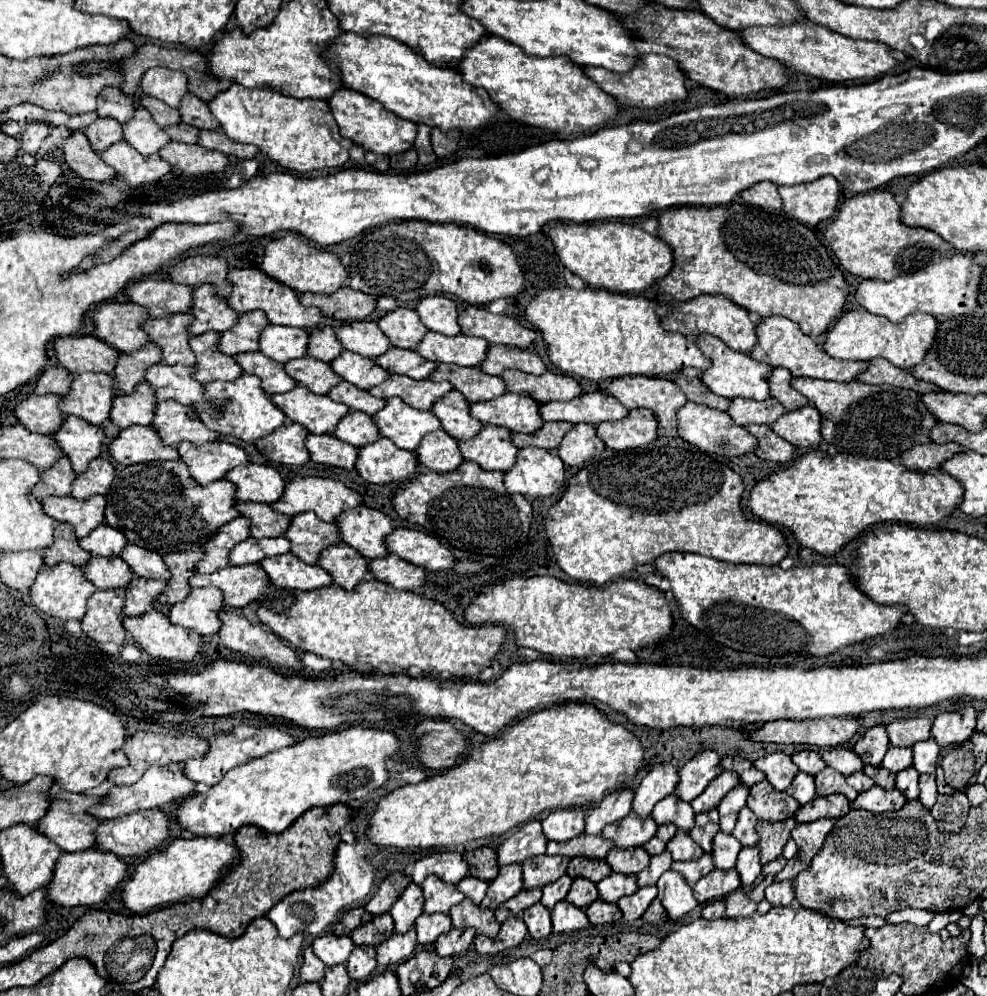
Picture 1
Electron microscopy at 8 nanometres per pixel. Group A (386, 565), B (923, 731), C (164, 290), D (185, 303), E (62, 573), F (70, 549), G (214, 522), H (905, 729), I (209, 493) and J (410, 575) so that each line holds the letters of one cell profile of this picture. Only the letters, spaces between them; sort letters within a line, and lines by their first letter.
A J
B H
C D
E
F
G I

